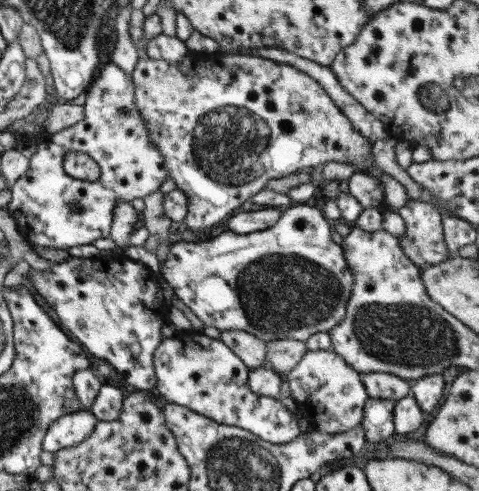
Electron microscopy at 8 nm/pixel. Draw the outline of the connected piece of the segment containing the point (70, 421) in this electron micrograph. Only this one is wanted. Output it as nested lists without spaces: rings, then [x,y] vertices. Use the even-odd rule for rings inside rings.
[[[90,410],[61,416],[50,424],[43,440],[43,450],[54,453],[60,448],[78,446],[82,440],[86,440],[86,436],[90,436],[94,421]]]

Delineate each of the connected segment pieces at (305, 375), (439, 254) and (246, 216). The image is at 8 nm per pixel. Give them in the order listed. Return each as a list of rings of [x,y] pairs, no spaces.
[[[333,350],[307,351],[300,362],[286,375],[291,398],[304,412],[316,431],[338,434],[356,428],[363,419],[363,408],[369,399],[366,387],[356,372]]]
[[[409,199],[400,208],[406,234],[398,238],[400,247],[410,260],[420,268],[426,269],[436,263],[450,259],[451,253],[444,240],[442,214],[438,207],[426,201]]]
[[[279,207],[257,208],[257,210],[243,211],[232,214],[228,219],[228,229],[238,234],[250,234],[251,232],[265,231],[274,226],[283,209]]]

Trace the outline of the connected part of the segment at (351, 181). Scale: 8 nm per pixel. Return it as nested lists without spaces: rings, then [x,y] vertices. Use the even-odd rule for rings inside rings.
[[[354,172],[345,181],[344,186],[362,205],[362,208],[383,208],[385,202],[384,188],[380,186],[380,182],[374,176],[362,172]]]

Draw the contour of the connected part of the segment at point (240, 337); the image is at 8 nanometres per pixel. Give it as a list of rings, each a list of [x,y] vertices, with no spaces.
[[[228,330],[220,332],[220,340],[232,349],[249,369],[264,366],[267,343],[262,342],[258,336],[244,330]]]

